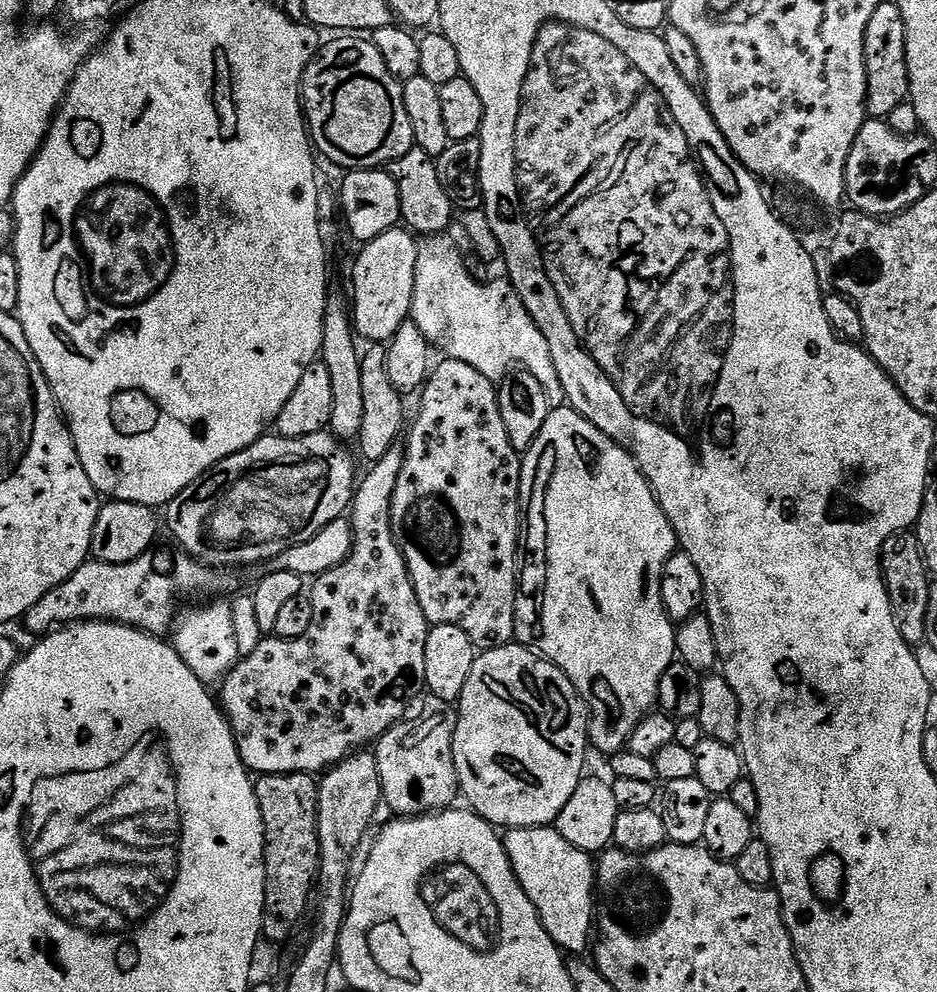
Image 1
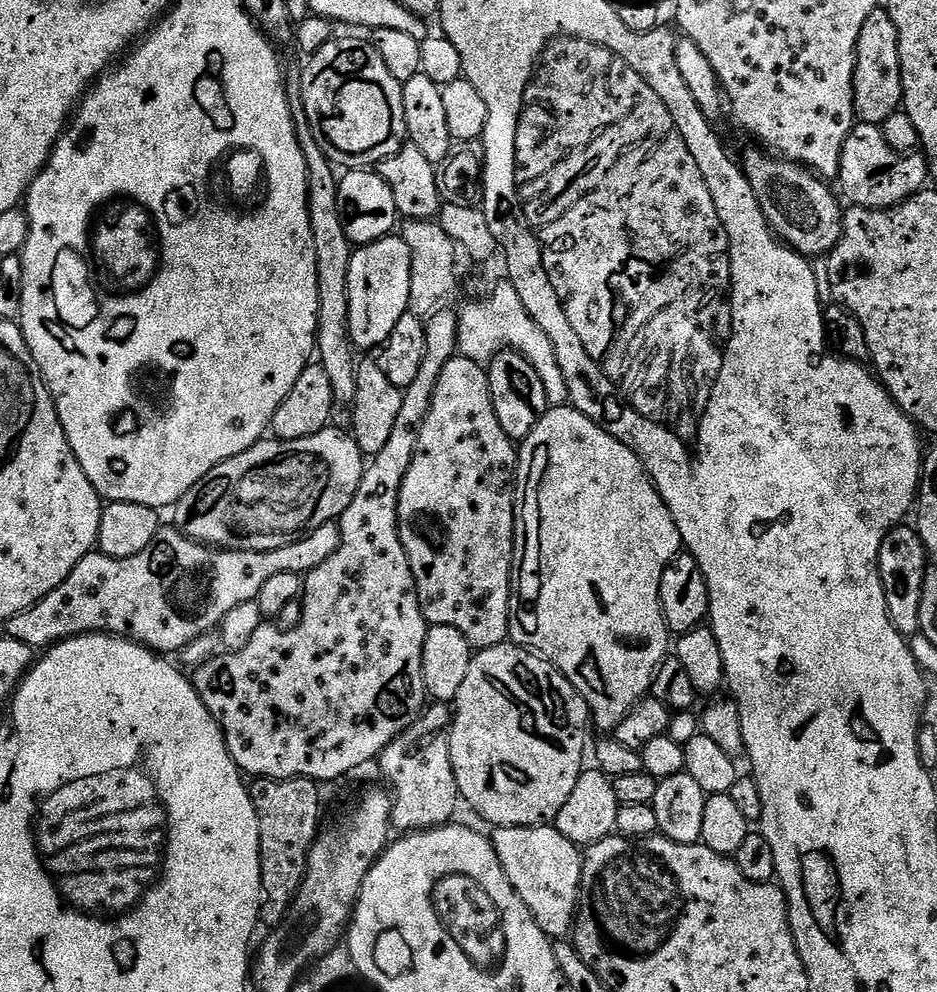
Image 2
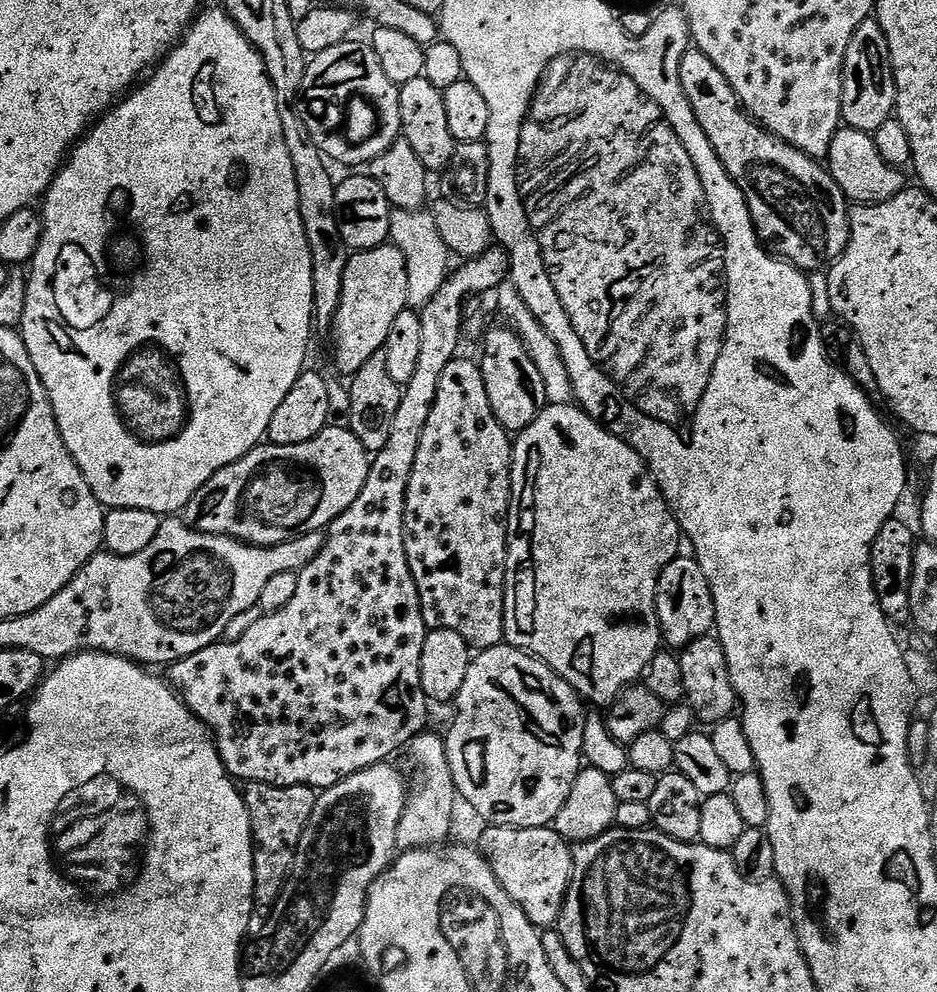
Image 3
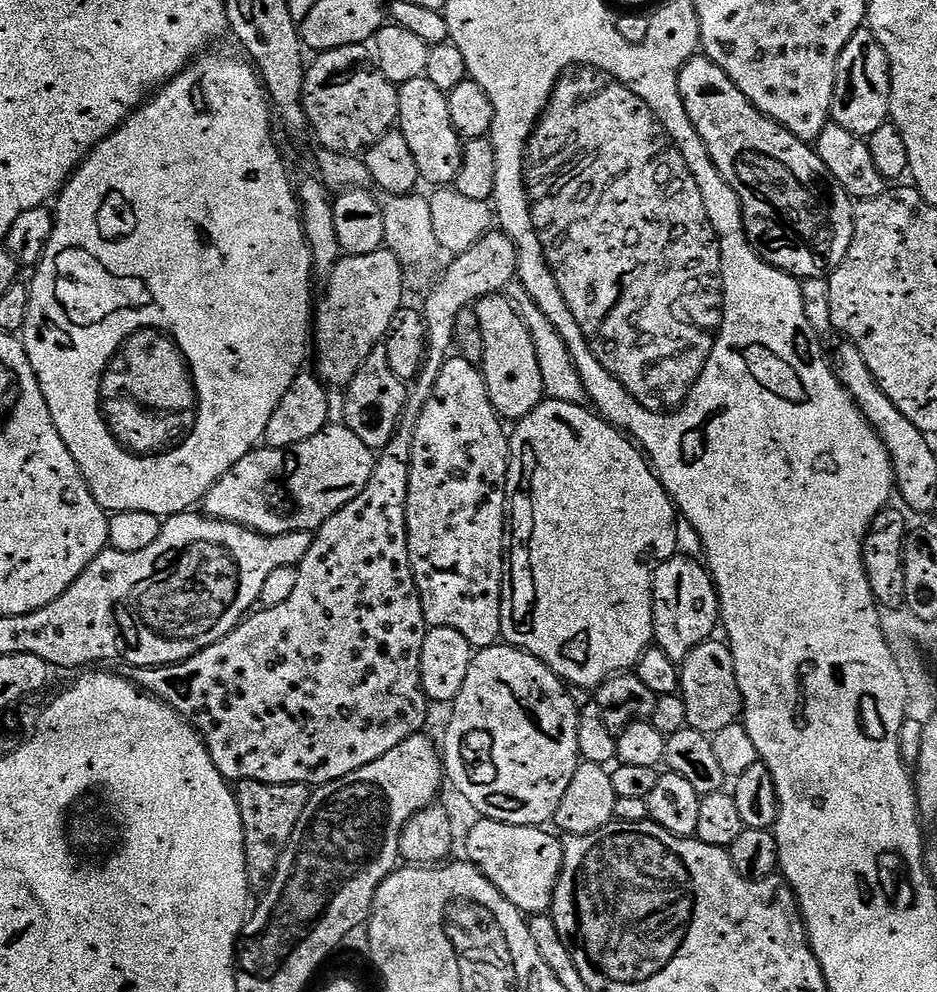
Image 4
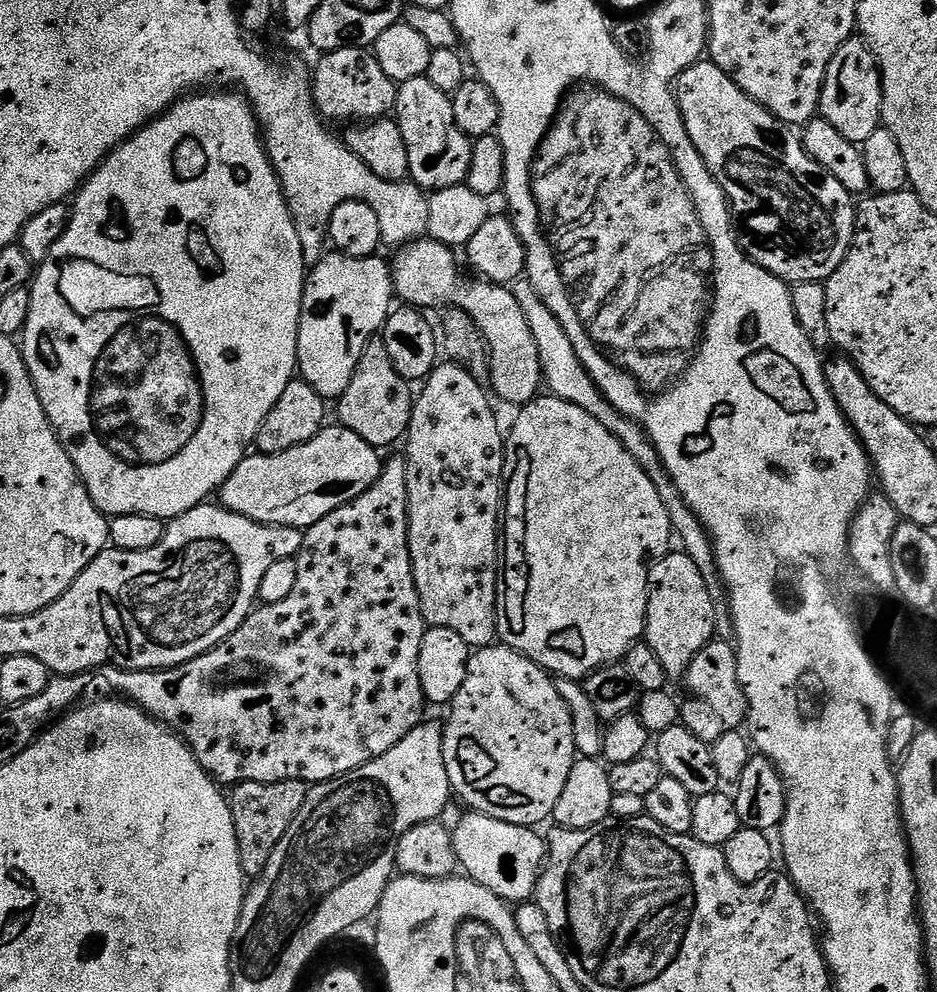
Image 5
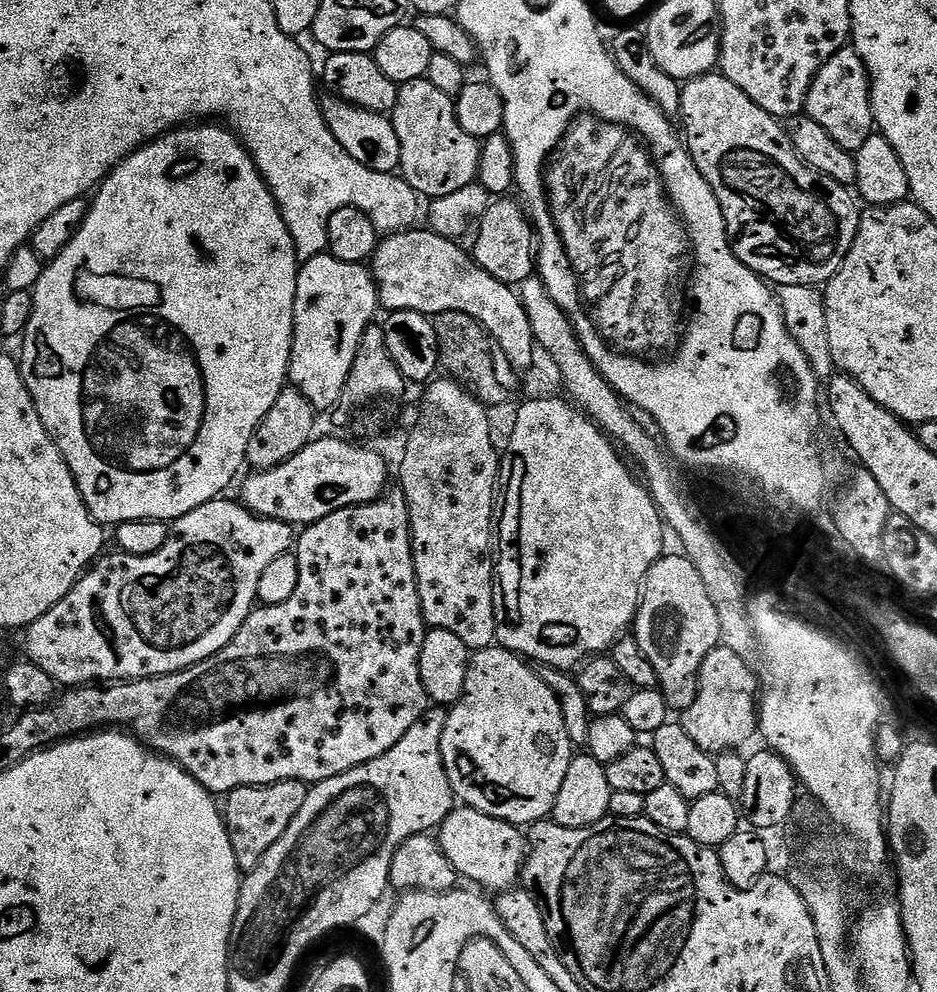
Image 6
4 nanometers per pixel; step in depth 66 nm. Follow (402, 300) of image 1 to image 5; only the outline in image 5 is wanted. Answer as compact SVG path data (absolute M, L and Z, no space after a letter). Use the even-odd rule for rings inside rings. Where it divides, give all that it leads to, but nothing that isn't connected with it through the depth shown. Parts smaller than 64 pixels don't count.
M339 254L321 255L317 264L311 265L306 276L304 297L302 298L302 318L298 326L298 354L296 366L299 379L305 380L325 401L339 401L341 394L350 386L358 358L362 350L383 329L393 311L394 293L392 291L392 270L387 259L380 260L379 255L366 258L341 256Z

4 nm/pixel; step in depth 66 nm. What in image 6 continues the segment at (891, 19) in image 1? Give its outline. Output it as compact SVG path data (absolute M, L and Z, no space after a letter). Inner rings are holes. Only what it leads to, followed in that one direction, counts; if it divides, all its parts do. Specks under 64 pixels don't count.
M846 46L818 70L814 82L808 91L804 103L804 112L842 146L842 150L855 154L866 142L866 138L874 135L874 121L872 119L872 85L868 78L868 71L856 49Z

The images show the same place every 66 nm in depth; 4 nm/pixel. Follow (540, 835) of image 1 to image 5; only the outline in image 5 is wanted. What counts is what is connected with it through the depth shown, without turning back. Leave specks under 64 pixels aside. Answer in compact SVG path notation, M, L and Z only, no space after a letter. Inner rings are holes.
M465 811L465 816L451 829L457 865L468 879L486 886L505 902L528 902L536 895L536 884L546 859L546 840L535 827L511 824L490 818L481 812Z

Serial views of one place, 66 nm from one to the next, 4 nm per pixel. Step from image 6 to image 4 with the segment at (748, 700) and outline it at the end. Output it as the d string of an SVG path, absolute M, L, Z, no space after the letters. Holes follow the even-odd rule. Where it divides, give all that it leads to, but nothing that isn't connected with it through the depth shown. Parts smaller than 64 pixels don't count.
M713 638L705 644L700 644L694 650L690 650L688 657L679 665L680 691L686 702L686 714L688 715L687 727L705 734L711 734L718 730L726 730L726 726L737 723L741 719L744 703L742 694L738 690L738 678L734 670L734 658L727 643L723 639Z

